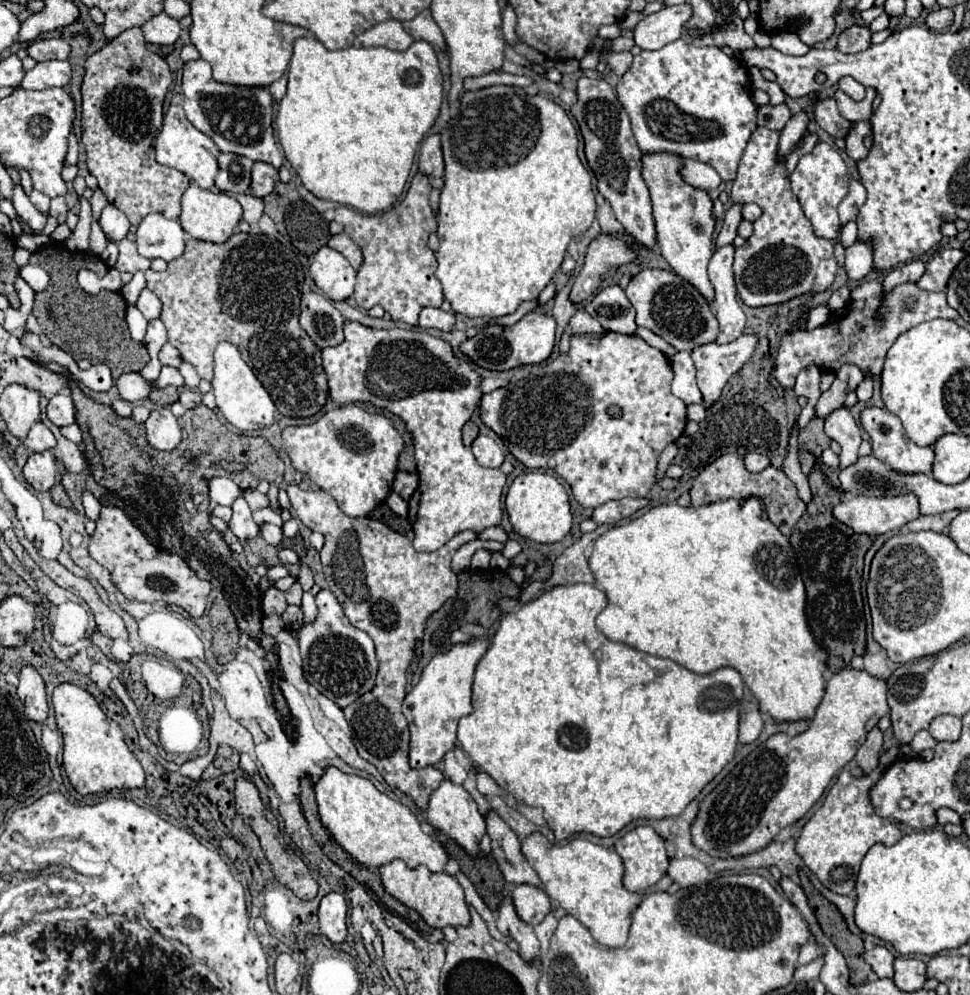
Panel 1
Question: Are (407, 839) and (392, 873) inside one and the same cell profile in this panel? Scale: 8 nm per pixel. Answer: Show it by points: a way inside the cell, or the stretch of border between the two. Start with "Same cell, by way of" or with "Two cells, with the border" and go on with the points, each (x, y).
Two cells, with the border (378, 869), (382, 865), (391, 863), (396, 859), (401, 859), (412, 869), (423, 865), (432, 873), (446, 872)

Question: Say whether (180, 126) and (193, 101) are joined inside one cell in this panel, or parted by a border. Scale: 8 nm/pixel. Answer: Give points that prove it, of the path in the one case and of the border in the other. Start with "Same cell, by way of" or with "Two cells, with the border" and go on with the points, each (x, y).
Two cells, with the border (181, 93), (184, 96), (183, 108), (188, 121), (196, 129), (208, 135), (221, 152)

